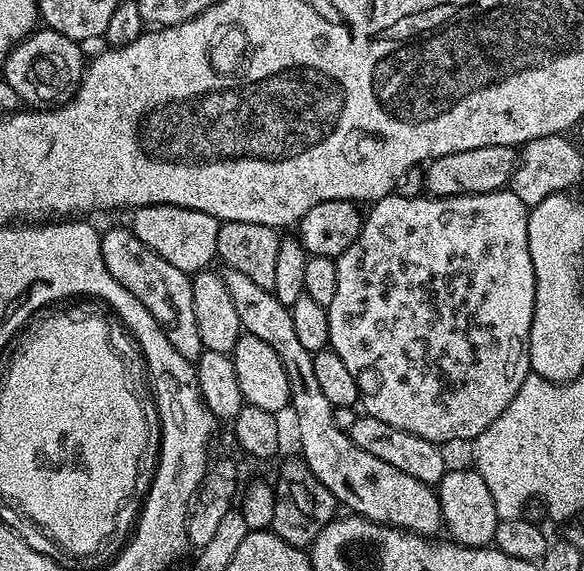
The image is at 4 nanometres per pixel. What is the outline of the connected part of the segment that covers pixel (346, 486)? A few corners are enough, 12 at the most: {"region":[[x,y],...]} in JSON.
{"region":[[241,271],[240,330],[285,367],[301,459],[352,514],[443,529],[438,492],[361,451],[321,395],[290,308]]}

